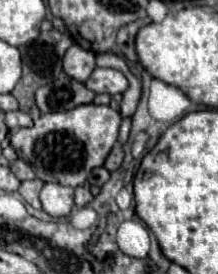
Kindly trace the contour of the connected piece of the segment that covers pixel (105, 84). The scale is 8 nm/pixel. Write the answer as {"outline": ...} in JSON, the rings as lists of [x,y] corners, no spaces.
{"outline":[[[95,68],[93,74],[89,76],[89,80],[85,82],[85,86],[89,86],[89,90],[93,90],[95,94],[123,94],[127,90],[127,78],[123,76],[123,72],[113,70],[113,68]]]}

